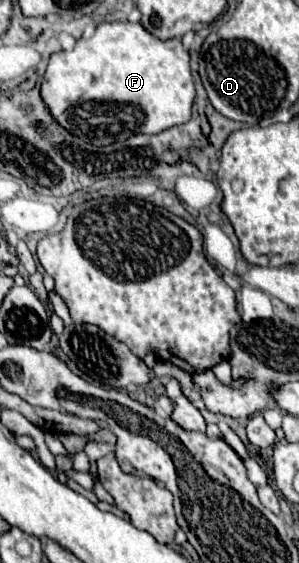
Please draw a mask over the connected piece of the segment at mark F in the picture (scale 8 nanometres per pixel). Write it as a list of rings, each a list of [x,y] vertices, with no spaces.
[[[104,22],[96,28],[94,36],[80,38],[72,52],[54,52],[42,82],[42,100],[50,116],[64,130],[94,146],[110,146],[136,134],[158,134],[188,122],[194,94],[190,56],[180,40],[174,38],[162,42],[152,38],[140,24],[130,22]]]

